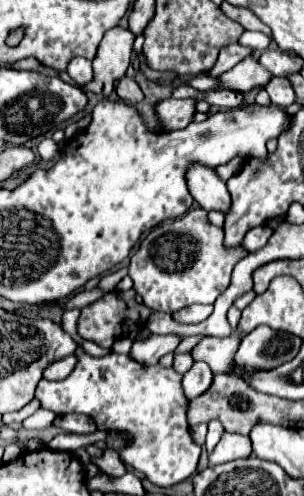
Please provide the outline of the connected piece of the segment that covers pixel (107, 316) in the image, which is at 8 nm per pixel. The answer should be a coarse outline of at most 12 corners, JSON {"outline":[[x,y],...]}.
{"outline":[[134,289],[110,291],[82,309],[78,335],[110,349],[126,319],[142,325]]}

